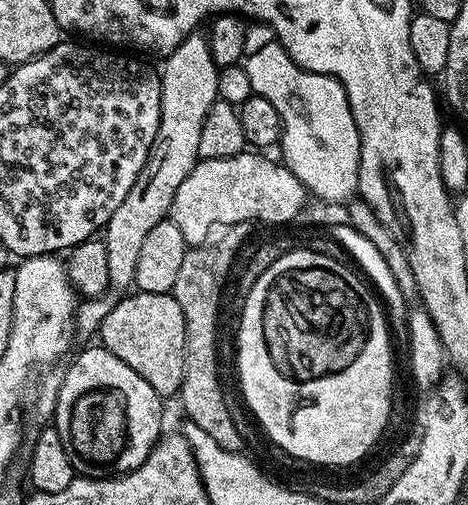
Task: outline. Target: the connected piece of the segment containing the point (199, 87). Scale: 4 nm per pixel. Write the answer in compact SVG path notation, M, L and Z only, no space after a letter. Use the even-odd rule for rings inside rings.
M200 32L189 34L179 47L175 47L164 58L165 66L160 66L161 79L161 114L159 115L159 131L155 131L155 143L151 143L151 151L147 155L147 163L143 163L143 171L139 171L139 179L127 191L127 199L119 203L119 208L103 230L103 240L107 247L107 271L109 272L109 289L128 290L135 279L135 263L139 263L139 250L143 248L143 242L147 240L147 231L152 231L155 223L166 220L169 217L169 208L175 199L175 191L179 191L179 183L187 179L187 175L197 166L199 151L199 131L207 119L207 111L218 100L217 75L219 66L213 62L213 56L209 51L209 38Z

